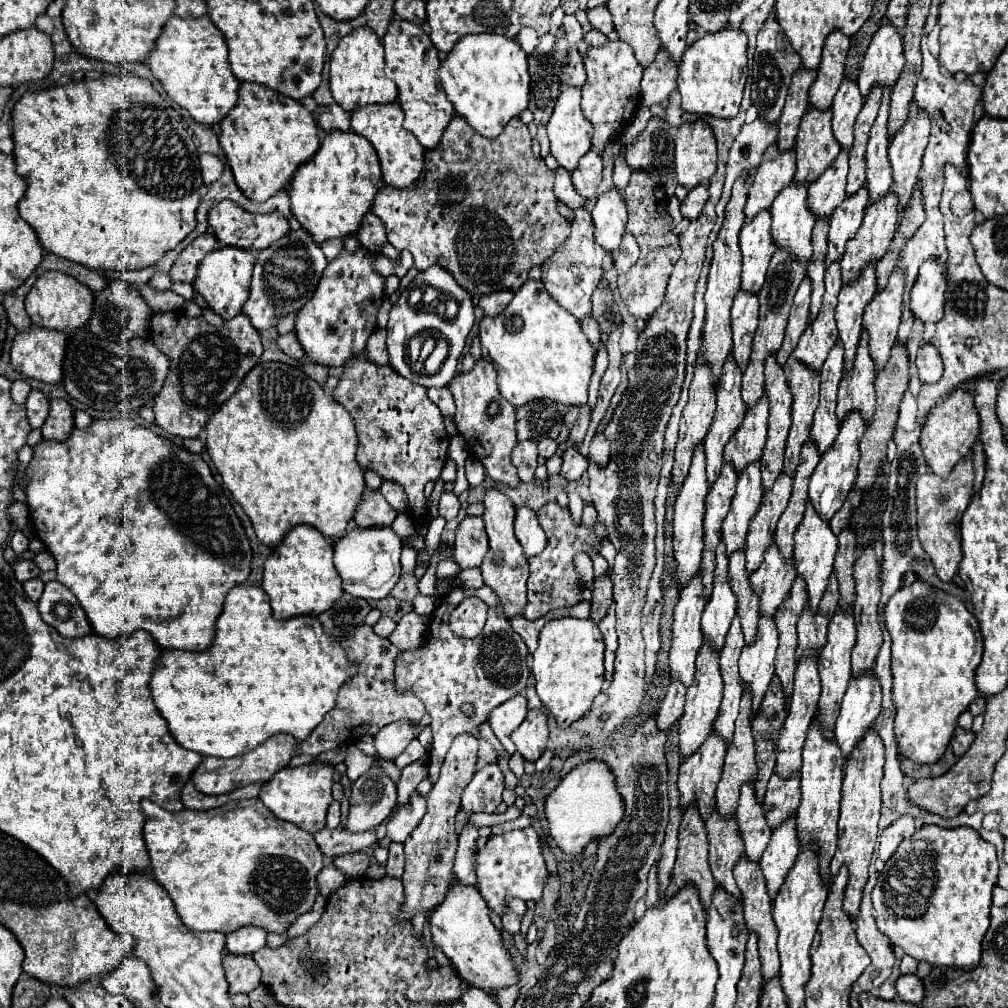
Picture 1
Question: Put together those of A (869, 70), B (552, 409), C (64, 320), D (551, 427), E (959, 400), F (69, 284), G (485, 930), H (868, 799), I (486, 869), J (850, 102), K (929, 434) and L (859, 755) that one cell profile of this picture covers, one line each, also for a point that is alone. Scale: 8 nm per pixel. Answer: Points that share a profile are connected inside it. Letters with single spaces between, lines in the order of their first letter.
A
B D
C F
E K
G
H L
I
J

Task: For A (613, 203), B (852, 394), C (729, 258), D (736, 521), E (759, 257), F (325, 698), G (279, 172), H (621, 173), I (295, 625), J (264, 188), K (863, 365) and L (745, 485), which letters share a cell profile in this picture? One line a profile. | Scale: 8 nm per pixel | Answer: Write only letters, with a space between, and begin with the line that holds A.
A
B K
C
D L
E
F I
G J
H

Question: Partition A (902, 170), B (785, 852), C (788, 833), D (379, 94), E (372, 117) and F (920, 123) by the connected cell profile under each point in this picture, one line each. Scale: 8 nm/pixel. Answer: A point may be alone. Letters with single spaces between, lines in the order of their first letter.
A F
B C
D
E

